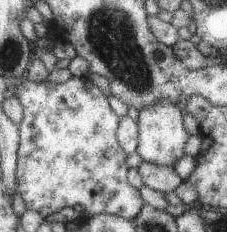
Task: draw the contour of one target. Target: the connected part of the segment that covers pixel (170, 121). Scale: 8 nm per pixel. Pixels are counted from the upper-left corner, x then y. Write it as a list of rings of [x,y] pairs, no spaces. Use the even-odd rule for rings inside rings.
[[[160,100],[138,110],[136,151],[144,162],[158,166],[174,166],[184,155],[184,142],[188,138],[182,125],[181,110],[168,100]]]

